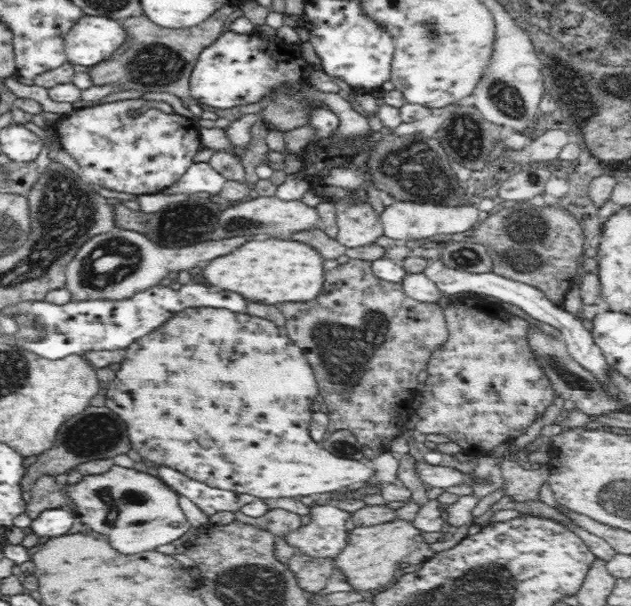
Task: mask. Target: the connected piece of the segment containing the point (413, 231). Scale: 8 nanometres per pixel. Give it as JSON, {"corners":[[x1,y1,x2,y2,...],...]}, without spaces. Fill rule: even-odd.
{"corners":[[398,200,384,208,380,216,380,223,386,237,399,242,409,240,418,240,432,238,432,235,446,233,462,233,471,230,478,223,478,207,472,204,456,206,447,206,426,200]]}

